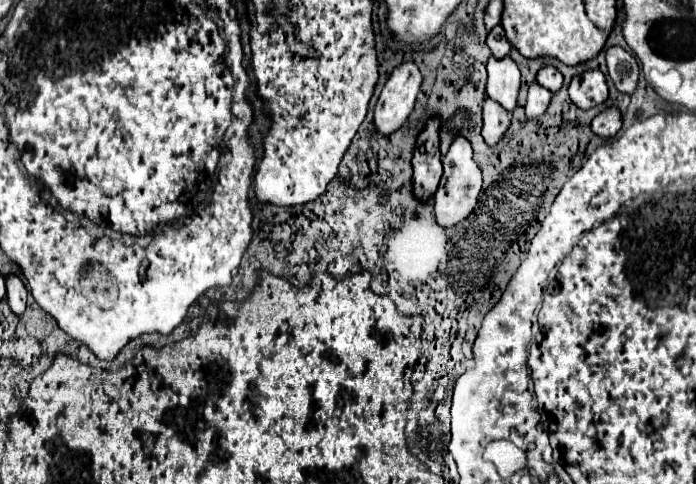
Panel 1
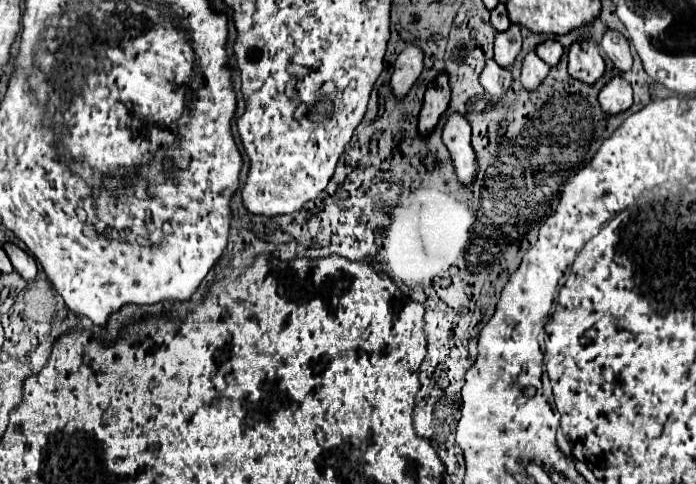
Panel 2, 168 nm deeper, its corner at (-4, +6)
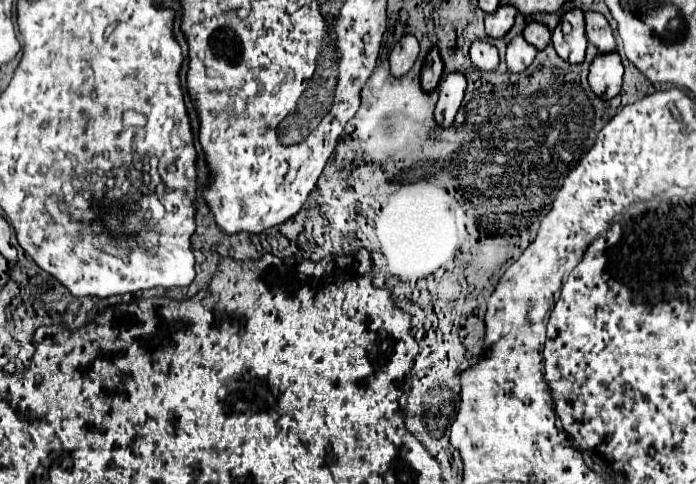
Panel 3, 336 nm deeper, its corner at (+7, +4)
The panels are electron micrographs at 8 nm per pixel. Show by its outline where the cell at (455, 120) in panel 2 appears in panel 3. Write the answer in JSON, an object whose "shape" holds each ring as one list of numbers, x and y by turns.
{"shape":[[449,74,439,82,439,102,435,106,435,122,441,128,449,128,455,122,455,114,465,94,465,76]]}

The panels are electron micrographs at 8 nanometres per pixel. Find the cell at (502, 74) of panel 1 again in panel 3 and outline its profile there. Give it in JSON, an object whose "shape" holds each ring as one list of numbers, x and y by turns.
{"shape":[[499,6,497,14,487,14,485,16,485,34,487,34,487,38,489,40,503,38,511,30,515,14,517,14,517,10,513,10,513,6]]}

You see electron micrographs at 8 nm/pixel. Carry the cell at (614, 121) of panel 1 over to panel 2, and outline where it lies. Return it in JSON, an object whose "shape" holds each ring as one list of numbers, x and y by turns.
{"shape":[[612,78,602,90,600,90,600,106,608,114,620,114,632,106,632,88,630,82,624,78]]}

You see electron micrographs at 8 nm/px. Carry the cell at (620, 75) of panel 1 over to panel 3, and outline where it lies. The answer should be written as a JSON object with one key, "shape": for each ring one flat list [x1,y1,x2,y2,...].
{"shape":[[587,12,585,24,587,24,587,38,589,38,589,42,593,42,597,46,599,54,615,52,615,38,611,32,611,26,601,14]]}

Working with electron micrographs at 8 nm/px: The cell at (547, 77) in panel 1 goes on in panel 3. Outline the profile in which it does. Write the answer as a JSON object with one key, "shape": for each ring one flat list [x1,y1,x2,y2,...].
{"shape":[[539,22,527,24,527,28,523,30,523,38,531,46,535,46,537,50,545,50,551,44,551,32,543,24,539,24]]}

